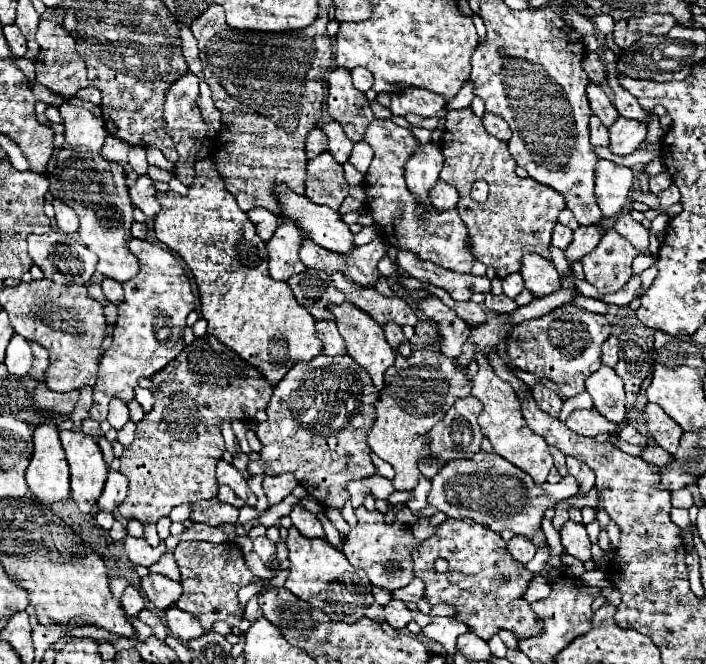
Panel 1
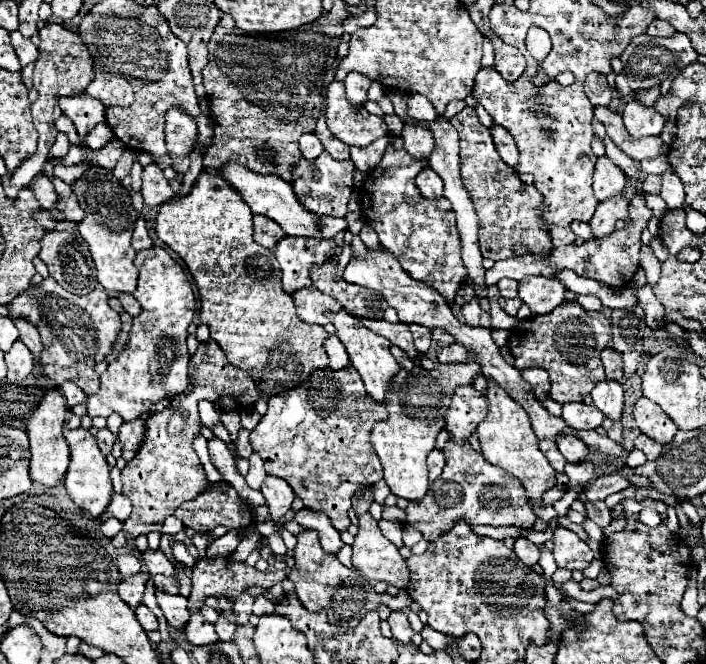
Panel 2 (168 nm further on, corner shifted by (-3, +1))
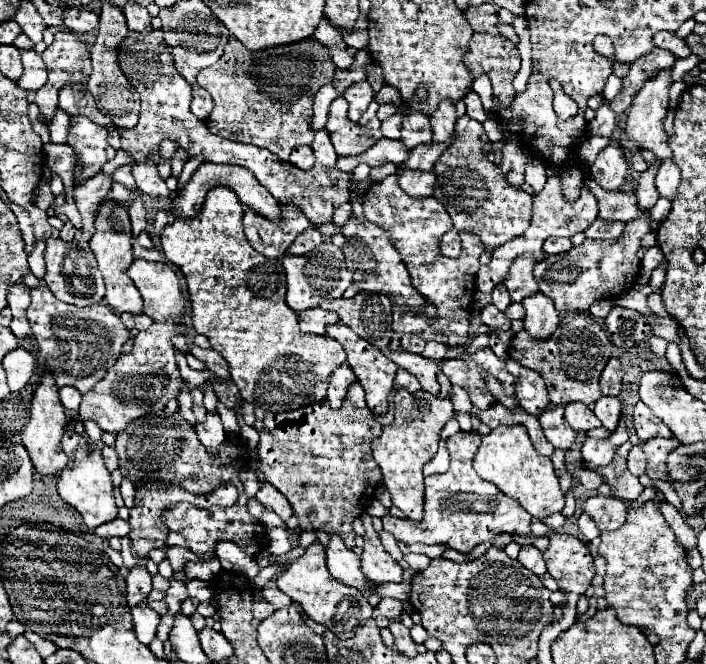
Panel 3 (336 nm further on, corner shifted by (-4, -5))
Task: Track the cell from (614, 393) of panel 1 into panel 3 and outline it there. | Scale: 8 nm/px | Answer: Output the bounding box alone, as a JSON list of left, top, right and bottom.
[594,397,620,431]

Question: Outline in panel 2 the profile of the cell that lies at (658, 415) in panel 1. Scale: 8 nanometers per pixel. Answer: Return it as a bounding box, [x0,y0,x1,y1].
[633,397,677,445]

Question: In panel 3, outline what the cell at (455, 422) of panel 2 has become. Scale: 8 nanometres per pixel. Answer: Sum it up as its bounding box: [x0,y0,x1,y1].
[448,385,472,413]

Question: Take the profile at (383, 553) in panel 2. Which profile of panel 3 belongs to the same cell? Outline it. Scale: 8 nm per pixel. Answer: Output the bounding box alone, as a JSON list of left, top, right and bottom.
[360,515,402,583]

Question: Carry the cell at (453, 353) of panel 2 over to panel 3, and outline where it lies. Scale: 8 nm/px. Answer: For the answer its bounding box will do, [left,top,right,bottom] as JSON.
[442,347,514,409]

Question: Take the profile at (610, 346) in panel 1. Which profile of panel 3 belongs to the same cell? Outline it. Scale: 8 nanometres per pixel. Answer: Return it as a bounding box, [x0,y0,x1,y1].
[600,359,622,397]

